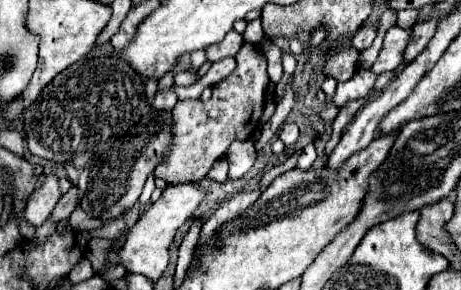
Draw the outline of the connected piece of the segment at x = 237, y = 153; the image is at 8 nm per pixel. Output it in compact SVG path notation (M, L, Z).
M235 140L229 150L227 150L227 160L229 160L229 178L241 178L247 168L253 166L255 162L255 148L253 148L253 140Z

